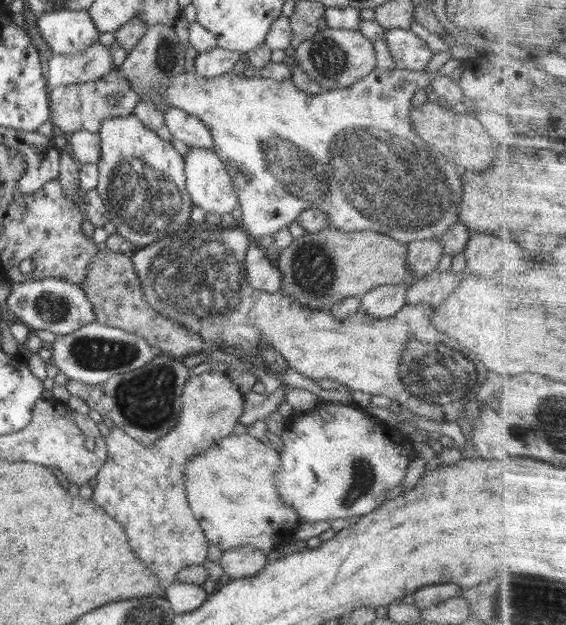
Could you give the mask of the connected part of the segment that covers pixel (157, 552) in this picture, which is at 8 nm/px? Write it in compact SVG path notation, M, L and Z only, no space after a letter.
M200 373L186 381L181 413L170 433L160 436L152 445L142 445L114 425L105 437L107 458L96 475L94 501L124 523L134 551L144 564L150 565L148 568L164 589L175 582L181 569L203 564L210 545L190 508L184 469L194 455L206 451L218 439L234 434L243 414L244 395L226 374Z

